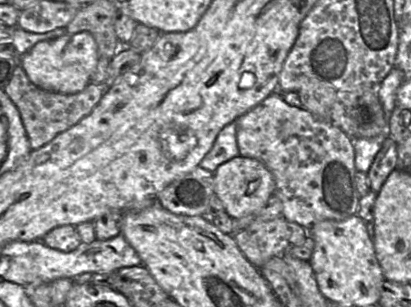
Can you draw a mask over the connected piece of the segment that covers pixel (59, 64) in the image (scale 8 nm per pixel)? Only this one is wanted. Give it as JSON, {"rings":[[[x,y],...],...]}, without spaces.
{"rings":[[[87,31],[68,34],[38,42],[24,55],[19,55],[22,66],[30,81],[41,89],[63,94],[83,91],[92,80],[100,55],[94,36]]]}

